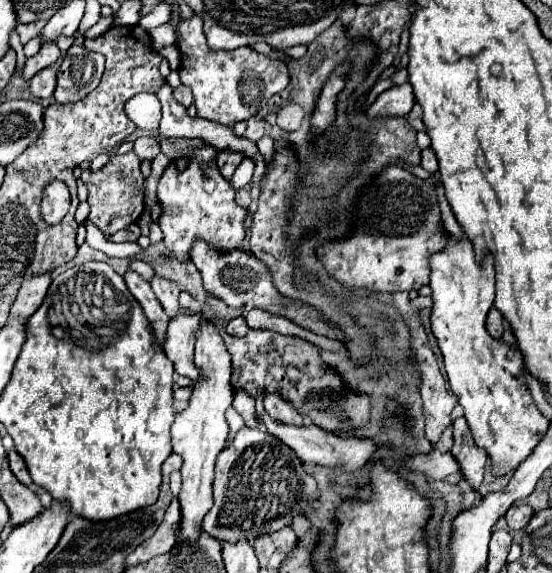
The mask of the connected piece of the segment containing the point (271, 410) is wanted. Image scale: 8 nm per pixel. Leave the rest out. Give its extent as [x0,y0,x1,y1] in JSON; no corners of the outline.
[263,394,303,426]

